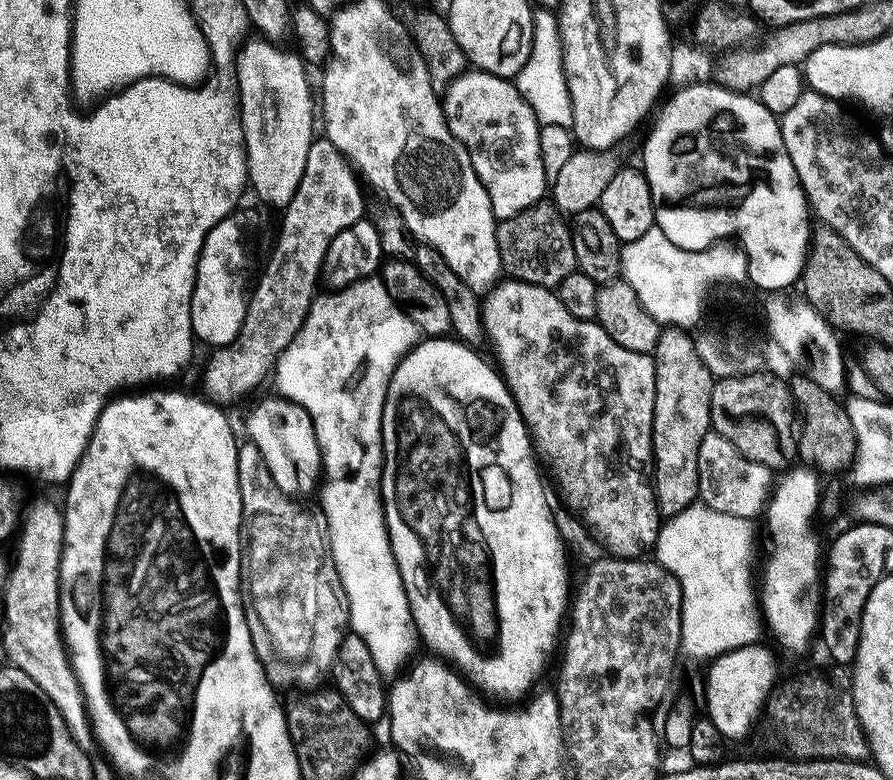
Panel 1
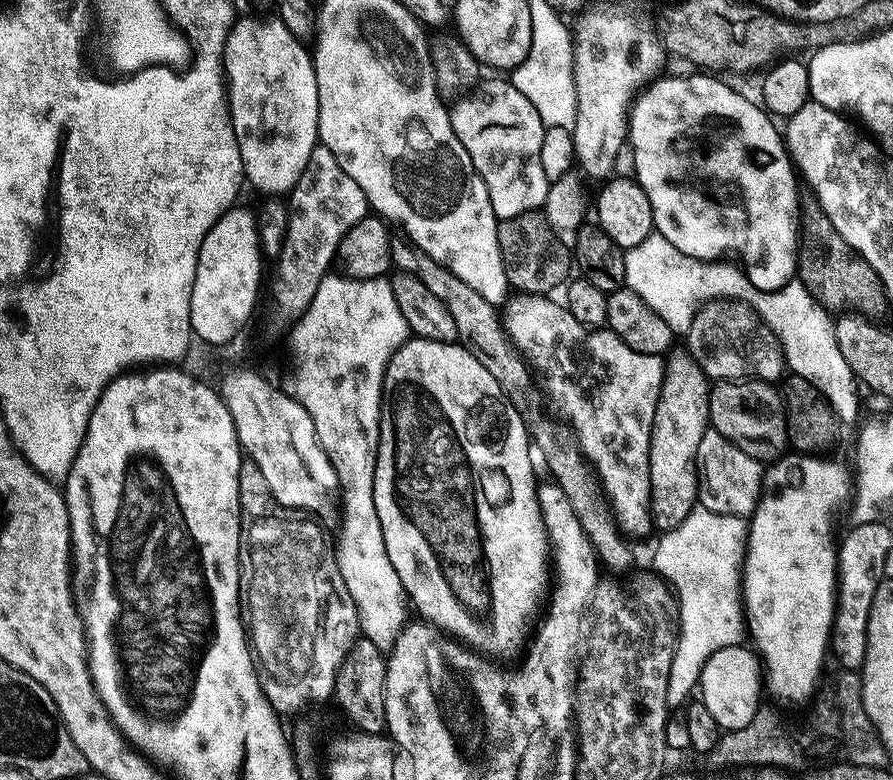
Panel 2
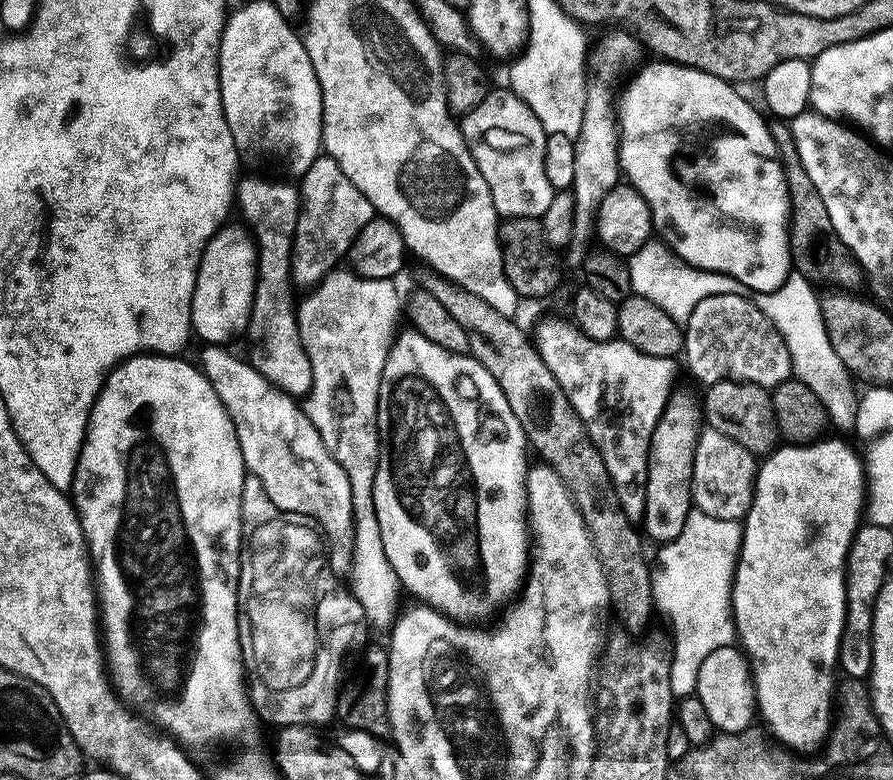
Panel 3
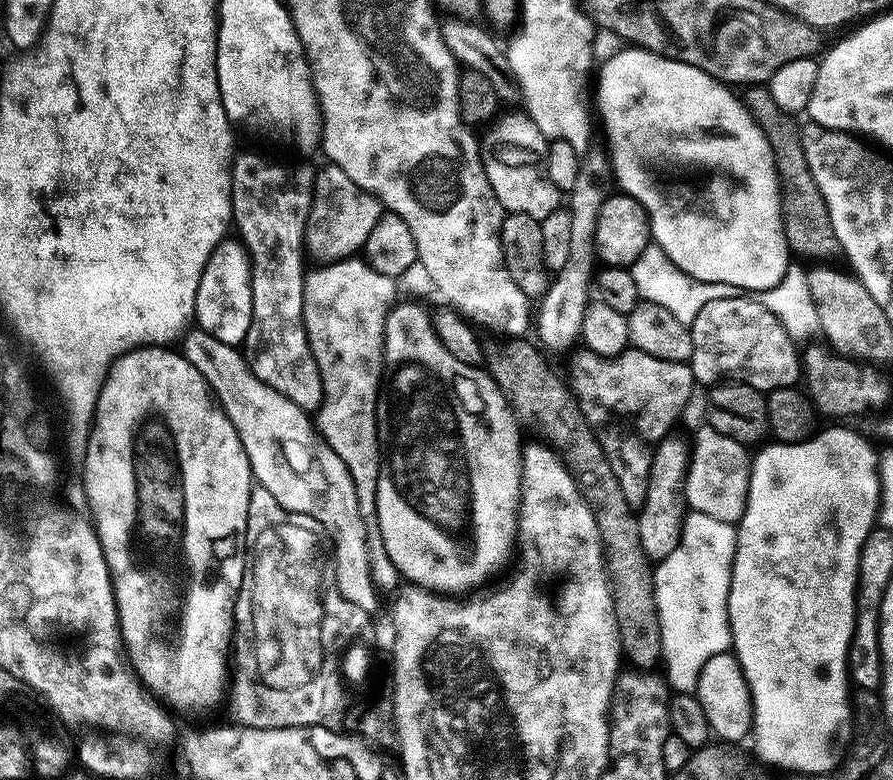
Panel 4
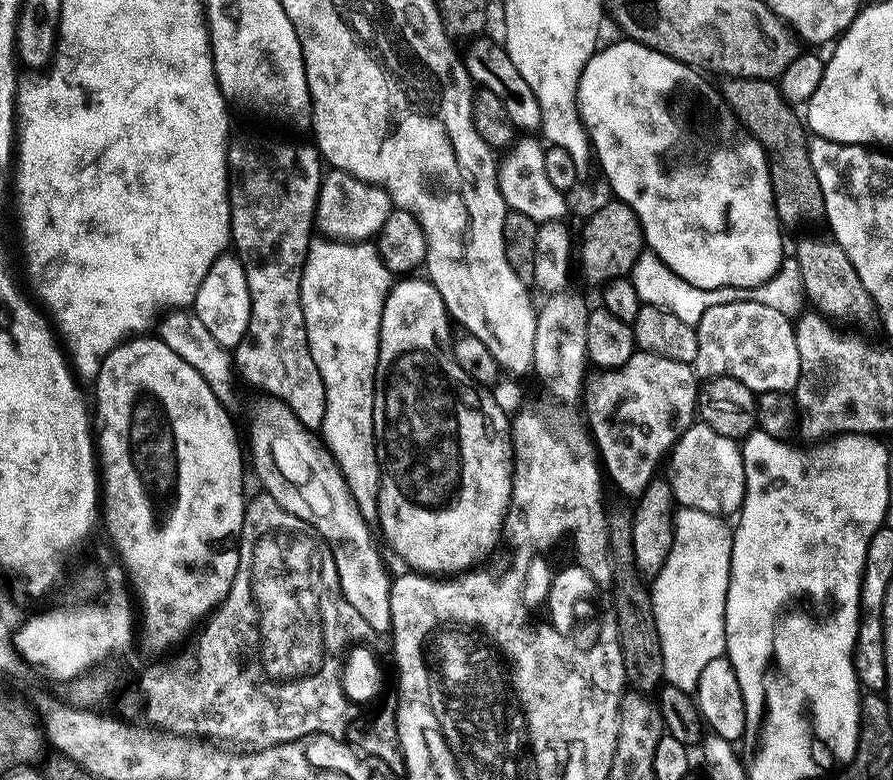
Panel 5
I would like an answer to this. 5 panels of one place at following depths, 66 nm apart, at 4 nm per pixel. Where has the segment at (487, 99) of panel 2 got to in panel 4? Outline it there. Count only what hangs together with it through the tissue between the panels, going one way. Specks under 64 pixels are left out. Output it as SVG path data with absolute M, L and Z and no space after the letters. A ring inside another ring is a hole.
M523 111L500 116L496 125L484 136L484 149L478 155L484 173L505 213L530 214L530 218L542 221L562 204L562 193L544 175L540 163L546 151L546 138L534 126L534 122Z

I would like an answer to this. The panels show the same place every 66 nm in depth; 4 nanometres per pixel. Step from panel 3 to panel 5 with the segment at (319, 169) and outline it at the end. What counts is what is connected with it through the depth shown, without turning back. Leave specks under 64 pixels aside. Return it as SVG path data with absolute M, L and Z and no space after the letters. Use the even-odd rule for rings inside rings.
M339 170L323 173L316 199L314 228L321 237L332 242L368 242L379 233L386 218L394 210L392 200L380 188L366 184L357 176Z

